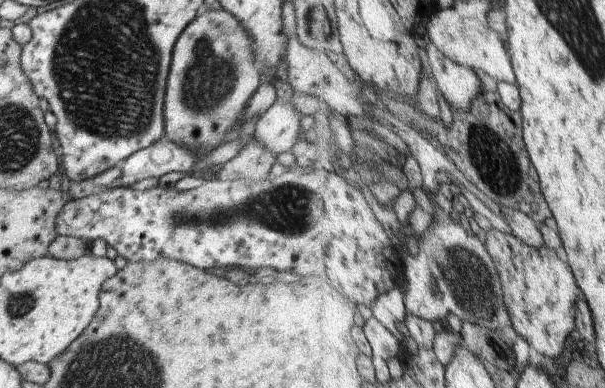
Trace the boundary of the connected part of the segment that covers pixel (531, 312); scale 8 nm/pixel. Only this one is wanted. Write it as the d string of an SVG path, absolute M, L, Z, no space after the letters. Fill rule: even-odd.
M493 228L485 233L485 246L502 280L512 328L540 355L551 359L560 356L568 336L576 336L574 316L578 310L576 304L580 302L580 286L568 266L568 254L547 245L530 247L513 233L503 234Z

